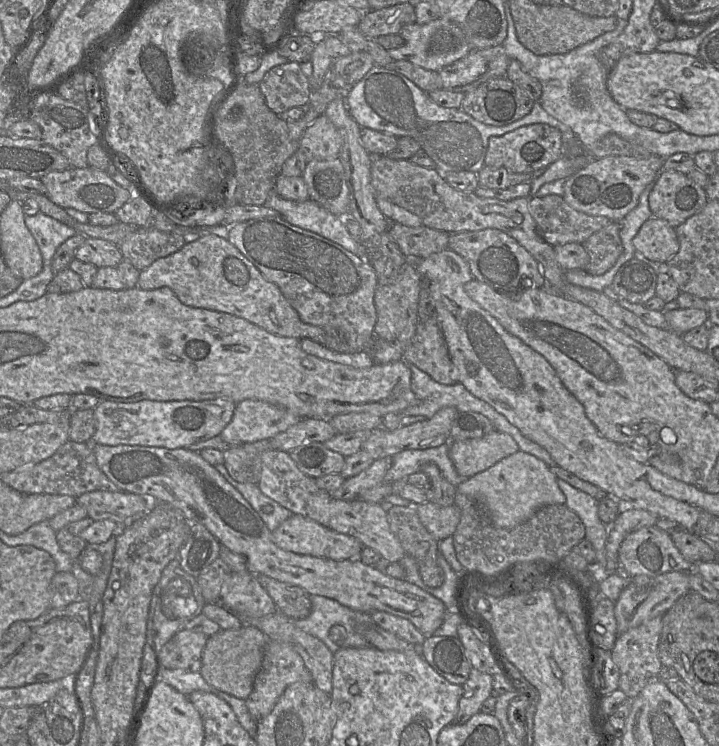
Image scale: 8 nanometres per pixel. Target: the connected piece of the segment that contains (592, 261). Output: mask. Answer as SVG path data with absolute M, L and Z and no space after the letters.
M610 222L582 244L589 256L588 274L602 275L614 266L623 252L620 229L619 222Z

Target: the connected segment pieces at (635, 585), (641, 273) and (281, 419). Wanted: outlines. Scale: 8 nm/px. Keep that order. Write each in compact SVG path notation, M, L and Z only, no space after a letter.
M668 572L656 576L629 577L628 584L615 601L617 636L657 616L663 616L675 602L691 591L689 572Z
M635 257L621 266L611 285L620 298L642 305L656 295L656 286L656 271Z
M246 399L236 404L233 417L219 435L232 447L269 440L300 420L287 410L267 402Z

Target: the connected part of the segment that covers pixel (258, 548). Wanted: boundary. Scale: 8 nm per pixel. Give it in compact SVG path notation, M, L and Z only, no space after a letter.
M93 444L92 451L100 470L121 491L134 493L150 502L165 502L179 509L190 523L203 524L221 545L233 553L244 556L248 572L266 575L281 582L303 588L309 595L331 598L359 612L384 611L409 620L425 637L433 636L441 626L447 611L444 603L420 587L403 579L390 577L372 566L363 564L358 558L331 560L309 555L300 555L279 548L272 539L272 532L243 495L233 487L214 466L205 461L197 451L188 448L168 449L140 445Z

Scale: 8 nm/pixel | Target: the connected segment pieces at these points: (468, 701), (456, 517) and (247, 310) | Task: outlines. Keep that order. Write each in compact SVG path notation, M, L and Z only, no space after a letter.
M472 668L467 681L462 685L463 695L452 724L464 724L481 711L482 703L492 695L494 676Z
M432 502L419 504L416 513L422 525L437 541L453 535L461 516L459 507L454 504L440 506Z
M204 234L195 241L185 243L178 251L155 260L146 269L140 271L137 287L144 290L169 287L185 305L243 318L277 336L297 339L307 338L321 345L324 344L322 328L304 323L278 286L267 281L260 271L227 238L217 234Z

